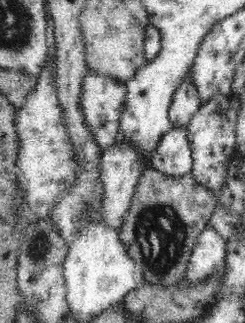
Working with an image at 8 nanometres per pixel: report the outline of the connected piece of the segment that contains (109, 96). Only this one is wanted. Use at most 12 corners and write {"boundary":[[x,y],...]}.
{"boundary":[[88,69],[80,105],[99,149],[115,144],[127,86]]}

